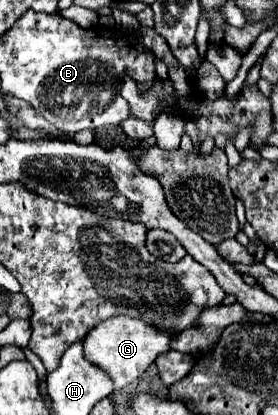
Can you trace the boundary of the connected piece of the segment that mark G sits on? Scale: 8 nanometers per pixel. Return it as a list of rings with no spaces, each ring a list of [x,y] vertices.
[[[120,315],[120,317],[106,319],[98,327],[94,327],[84,337],[82,345],[84,345],[84,357],[96,367],[100,367],[104,373],[108,373],[114,383],[114,391],[118,391],[130,385],[132,381],[136,381],[154,363],[154,359],[160,353],[170,349],[168,341],[170,341],[168,333],[162,333],[156,327],[148,327],[146,323],[140,323],[140,319]]]

